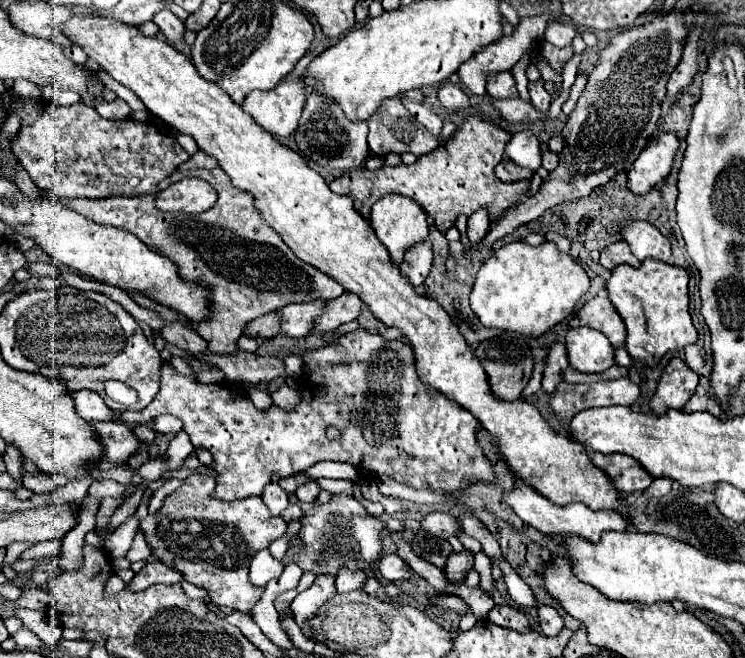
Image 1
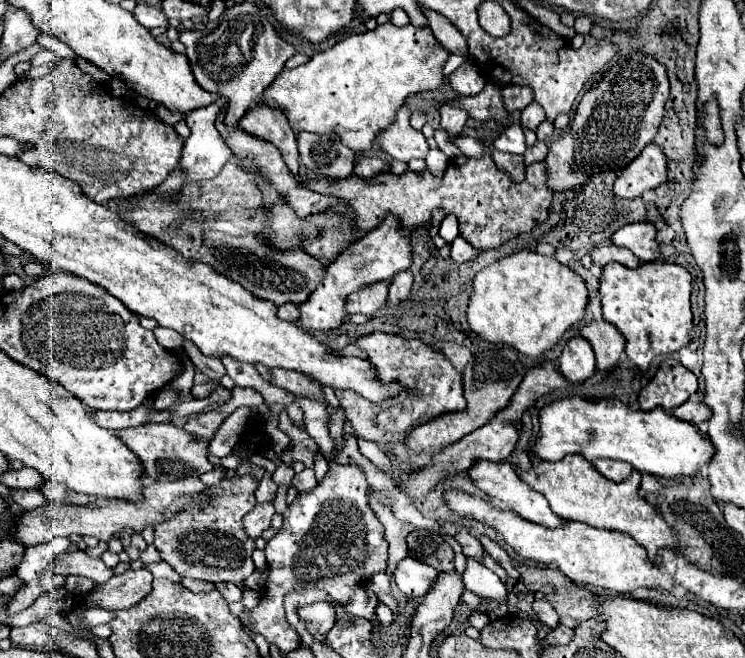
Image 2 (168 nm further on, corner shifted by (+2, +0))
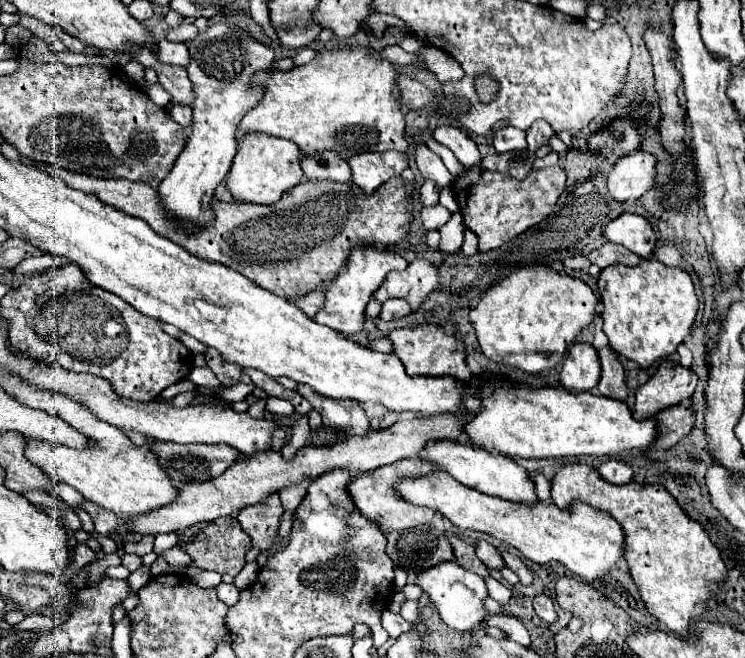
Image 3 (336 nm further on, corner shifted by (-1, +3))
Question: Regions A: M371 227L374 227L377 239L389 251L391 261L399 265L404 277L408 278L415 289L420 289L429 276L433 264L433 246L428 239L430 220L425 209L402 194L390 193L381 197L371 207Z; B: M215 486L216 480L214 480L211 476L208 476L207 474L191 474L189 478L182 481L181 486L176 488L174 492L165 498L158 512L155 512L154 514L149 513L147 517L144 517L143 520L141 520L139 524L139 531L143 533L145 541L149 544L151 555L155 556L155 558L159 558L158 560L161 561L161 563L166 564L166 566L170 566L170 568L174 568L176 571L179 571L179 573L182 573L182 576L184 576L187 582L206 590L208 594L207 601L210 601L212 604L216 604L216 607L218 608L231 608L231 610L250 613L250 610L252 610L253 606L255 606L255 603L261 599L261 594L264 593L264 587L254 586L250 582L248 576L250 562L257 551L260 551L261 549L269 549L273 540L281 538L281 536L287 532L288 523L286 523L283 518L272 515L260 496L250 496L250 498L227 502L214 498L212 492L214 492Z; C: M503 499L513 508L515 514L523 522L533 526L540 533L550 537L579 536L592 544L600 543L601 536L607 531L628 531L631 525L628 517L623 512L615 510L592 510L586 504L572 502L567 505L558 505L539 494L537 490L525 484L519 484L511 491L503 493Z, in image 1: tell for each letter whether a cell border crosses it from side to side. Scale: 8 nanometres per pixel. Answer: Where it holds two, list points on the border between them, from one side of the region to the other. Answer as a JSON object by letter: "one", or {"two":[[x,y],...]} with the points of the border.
{"A":{"two":[[427,239],[425,238],[420,242],[413,243],[403,253],[399,264]]},"B":"one","C":"one"}

